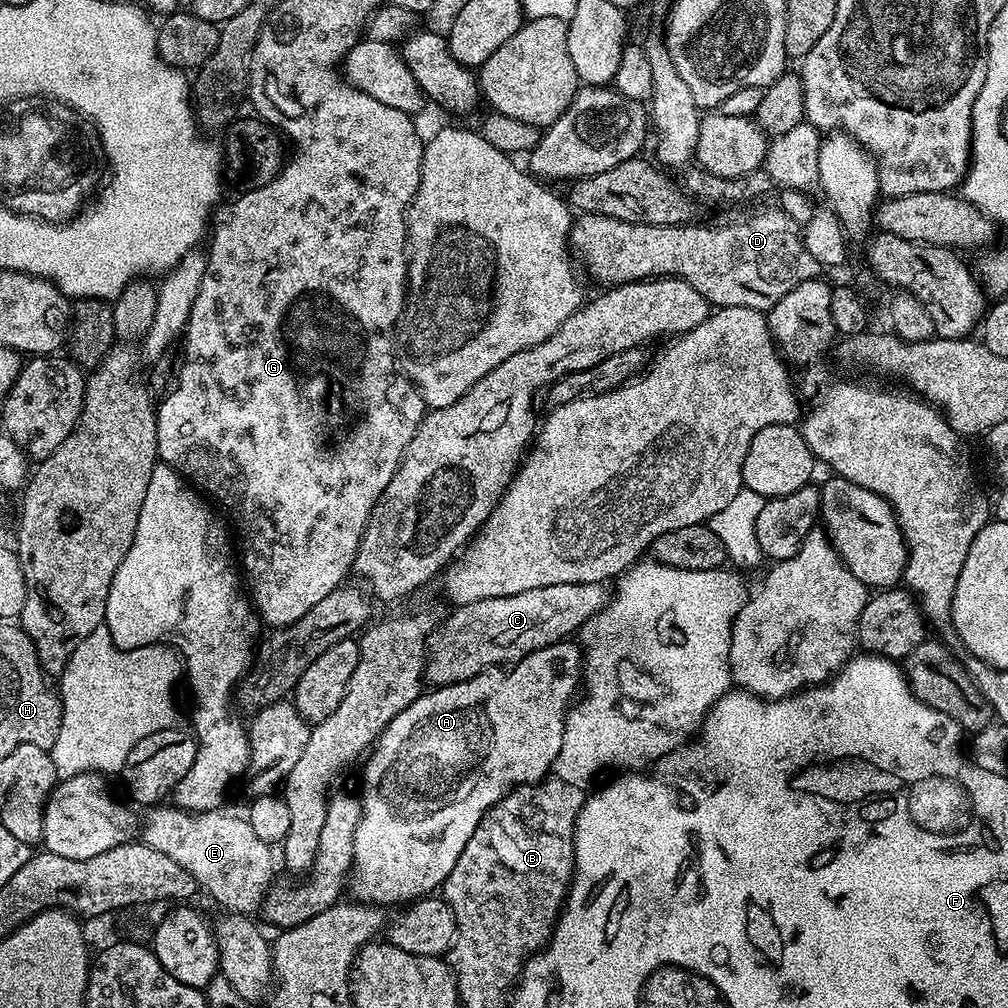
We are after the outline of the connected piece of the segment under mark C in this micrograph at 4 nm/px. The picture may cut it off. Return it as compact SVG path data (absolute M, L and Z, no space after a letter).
M563 584L562 586L542 586L538 590L522 590L522 594L510 594L506 598L486 598L482 602L474 602L473 604L462 604L455 609L456 613L449 618L448 621L439 625L438 631L435 633L434 639L430 644L430 651L426 661L426 680L429 685L443 686L446 684L457 684L463 680L474 678L479 672L484 672L488 668L497 666L511 666L517 660L521 660L526 654L530 654L539 648L545 648L551 644L557 644L559 640L567 640L573 634L579 633L580 627L586 623L589 618L606 607L610 599L610 592L604 584Z

